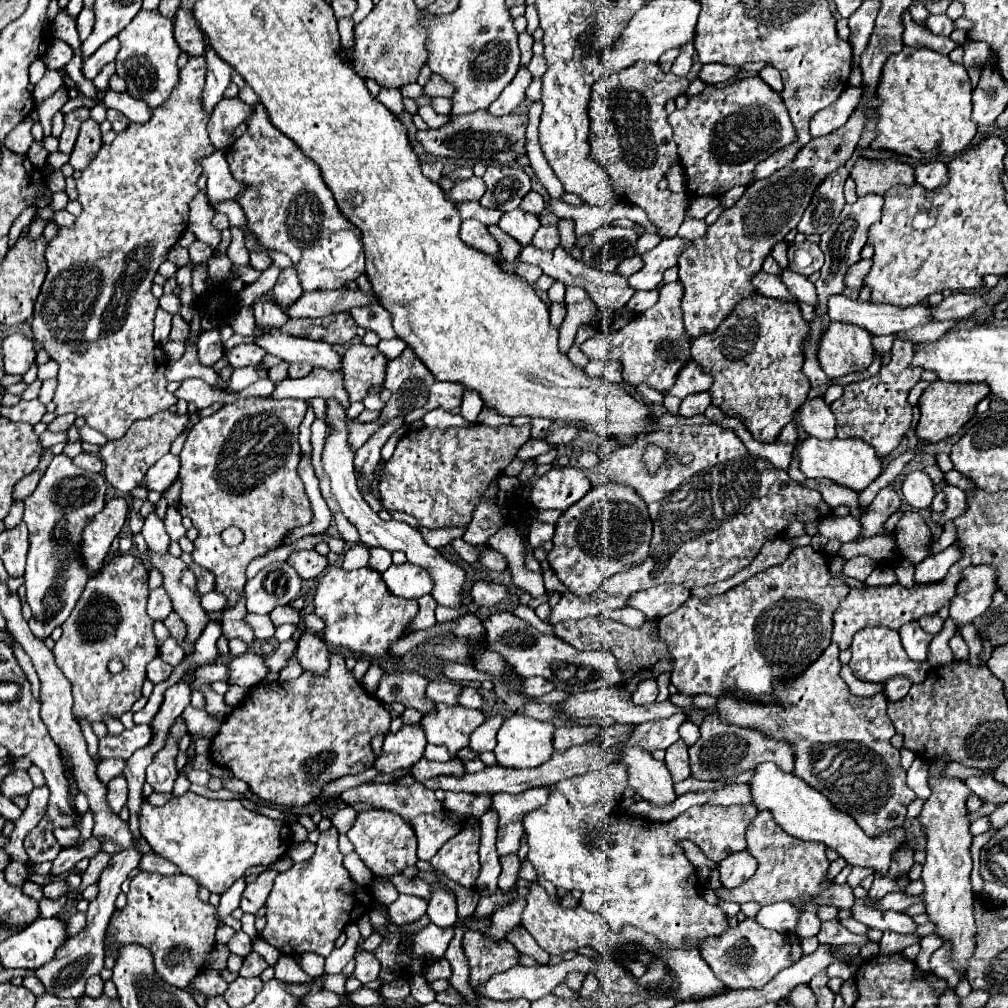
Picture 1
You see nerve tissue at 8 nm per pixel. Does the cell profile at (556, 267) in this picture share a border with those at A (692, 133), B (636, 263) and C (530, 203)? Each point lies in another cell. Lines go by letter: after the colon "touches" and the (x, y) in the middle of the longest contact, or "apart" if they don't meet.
A: apart
B: touches (622, 275)
C: apart

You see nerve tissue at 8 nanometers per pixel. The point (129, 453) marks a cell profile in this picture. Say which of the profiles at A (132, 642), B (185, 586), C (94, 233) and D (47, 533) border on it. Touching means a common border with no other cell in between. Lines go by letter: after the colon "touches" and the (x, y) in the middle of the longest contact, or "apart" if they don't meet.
A: apart
B: apart
C: touches (135, 421)
D: touches (104, 478)

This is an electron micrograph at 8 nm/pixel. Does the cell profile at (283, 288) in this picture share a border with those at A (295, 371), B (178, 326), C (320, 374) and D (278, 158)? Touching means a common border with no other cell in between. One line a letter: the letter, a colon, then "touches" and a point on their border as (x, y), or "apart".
A: apart
B: apart
C: apart
D: touches (298, 278)

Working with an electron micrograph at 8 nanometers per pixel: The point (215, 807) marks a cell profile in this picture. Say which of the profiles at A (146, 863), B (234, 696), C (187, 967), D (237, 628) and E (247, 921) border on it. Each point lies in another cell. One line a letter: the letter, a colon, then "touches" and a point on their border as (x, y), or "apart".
A: touches (167, 860)
B: apart
C: touches (190, 877)
D: apart
E: apart

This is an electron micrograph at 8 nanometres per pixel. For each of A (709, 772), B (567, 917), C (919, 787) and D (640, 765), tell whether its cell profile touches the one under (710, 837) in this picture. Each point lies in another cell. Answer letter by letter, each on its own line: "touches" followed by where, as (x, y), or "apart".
A: apart
B: touches (635, 927)
C: apart
D: touches (627, 771)

